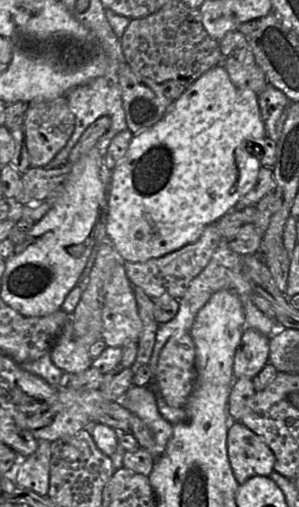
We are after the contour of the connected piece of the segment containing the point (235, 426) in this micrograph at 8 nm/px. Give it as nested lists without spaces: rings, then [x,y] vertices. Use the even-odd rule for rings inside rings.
[[[238,420],[231,421],[229,425],[227,453],[239,484],[253,476],[269,476],[274,470],[275,455],[271,448]]]

